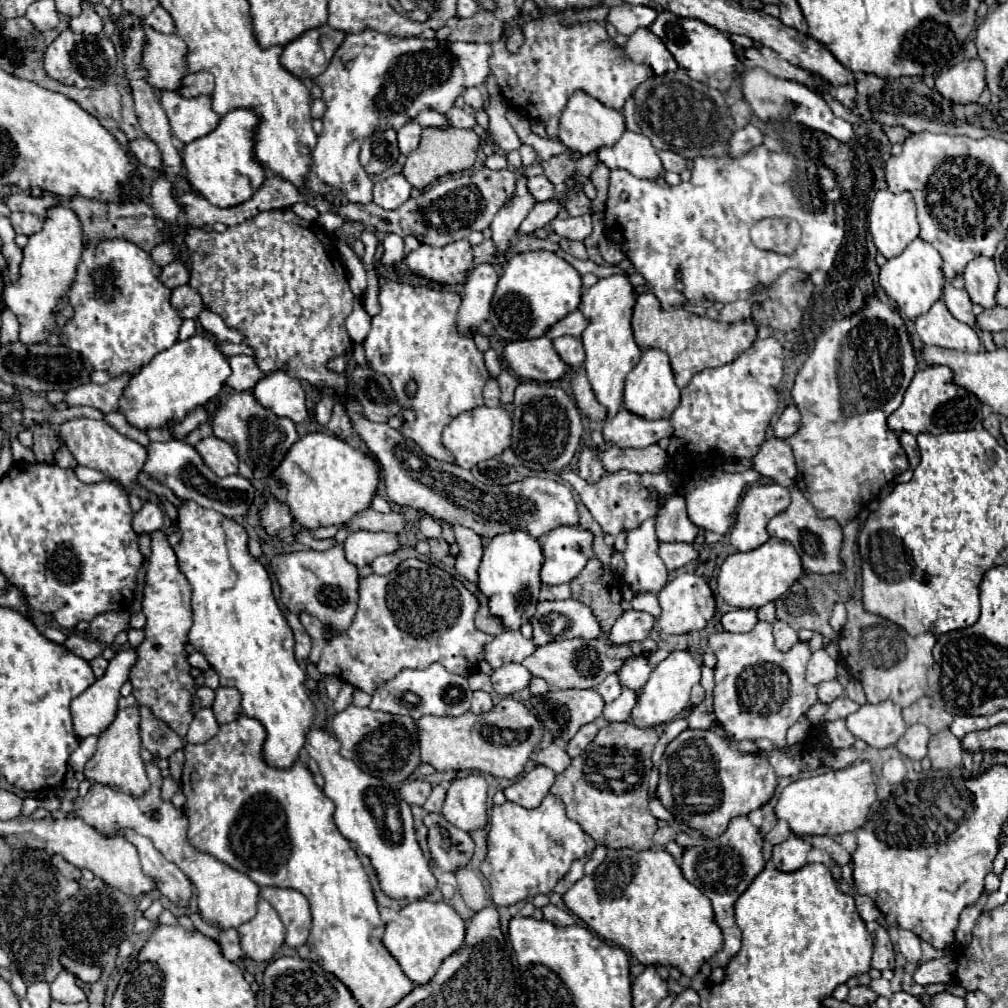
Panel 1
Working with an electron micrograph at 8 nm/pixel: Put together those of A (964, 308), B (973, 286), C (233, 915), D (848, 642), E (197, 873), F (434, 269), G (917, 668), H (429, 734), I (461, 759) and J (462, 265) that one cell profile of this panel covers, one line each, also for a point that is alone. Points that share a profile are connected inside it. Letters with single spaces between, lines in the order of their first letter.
A
B
C E
D G
F J
H I

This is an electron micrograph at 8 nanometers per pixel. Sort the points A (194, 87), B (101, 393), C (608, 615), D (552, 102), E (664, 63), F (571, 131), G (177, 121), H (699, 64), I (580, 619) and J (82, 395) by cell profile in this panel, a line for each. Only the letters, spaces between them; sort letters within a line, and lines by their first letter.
A
B J
C
D
E
F
G
H
I

